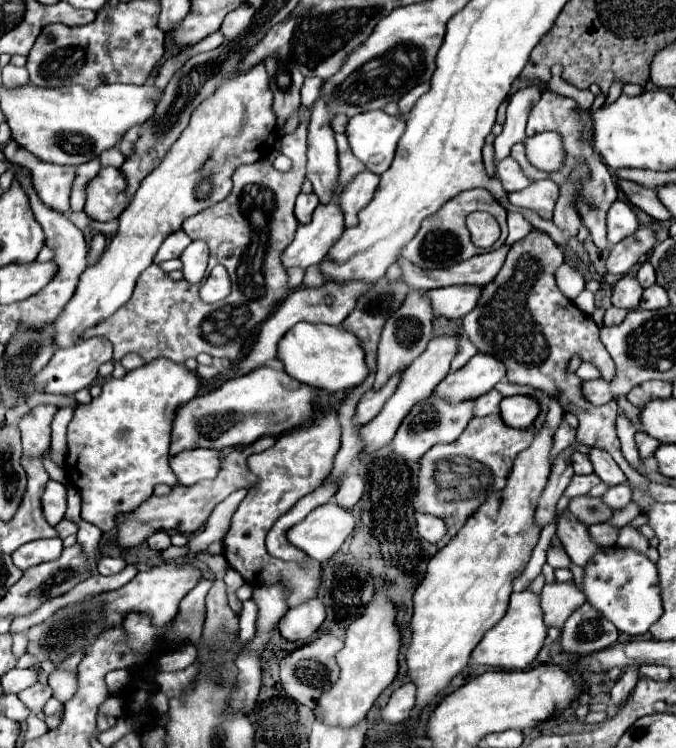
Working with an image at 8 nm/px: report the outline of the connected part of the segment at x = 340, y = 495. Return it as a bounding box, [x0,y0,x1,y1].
[333,473,363,509]

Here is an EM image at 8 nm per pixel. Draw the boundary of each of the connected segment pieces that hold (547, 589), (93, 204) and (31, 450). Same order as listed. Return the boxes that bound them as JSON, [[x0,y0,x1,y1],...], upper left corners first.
[[541,583,585,629],[85,167,127,221],[17,405,57,457]]

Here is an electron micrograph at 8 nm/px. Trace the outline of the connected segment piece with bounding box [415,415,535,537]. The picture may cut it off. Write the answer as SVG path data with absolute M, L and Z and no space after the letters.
M499 415L473 417L459 439L447 445L431 447L423 455L415 509L441 517L447 525L447 535L453 537L465 525L467 517L483 503L483 499L505 485L505 479L513 467L513 459L533 441L533 435L535 431L507 427Z

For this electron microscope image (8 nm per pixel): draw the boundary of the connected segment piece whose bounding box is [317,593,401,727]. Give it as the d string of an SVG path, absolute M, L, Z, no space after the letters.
M387 593L373 595L365 613L357 617L347 627L345 647L337 653L337 663L341 669L339 681L321 695L317 711L329 725L351 727L359 723L375 699L389 687L399 669L399 649L401 649L401 633L397 627L397 609Z

